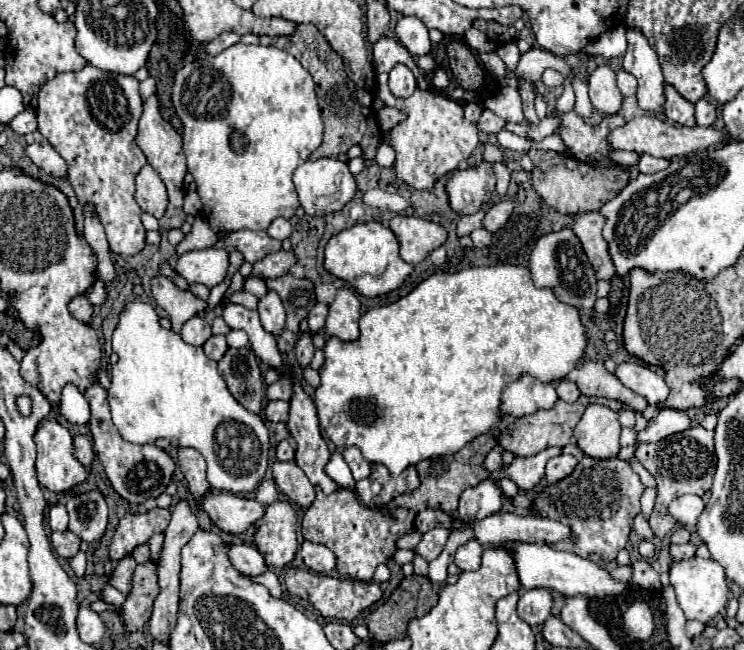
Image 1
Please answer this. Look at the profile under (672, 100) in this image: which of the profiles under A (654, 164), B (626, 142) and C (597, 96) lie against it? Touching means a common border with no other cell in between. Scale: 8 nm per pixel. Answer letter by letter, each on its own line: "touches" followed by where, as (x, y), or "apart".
A: apart
B: touches (677, 122)
C: apart

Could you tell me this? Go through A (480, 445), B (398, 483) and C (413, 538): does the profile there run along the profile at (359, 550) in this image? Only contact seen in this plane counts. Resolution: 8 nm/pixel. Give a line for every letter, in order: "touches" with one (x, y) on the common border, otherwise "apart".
A: touches (403, 507)
B: touches (364, 503)
C: touches (401, 536)

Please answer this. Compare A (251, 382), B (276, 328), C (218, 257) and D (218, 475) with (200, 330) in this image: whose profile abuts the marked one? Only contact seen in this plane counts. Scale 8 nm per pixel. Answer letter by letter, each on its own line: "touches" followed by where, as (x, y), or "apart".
A: apart
B: apart
C: apart
D: touches (187, 342)

